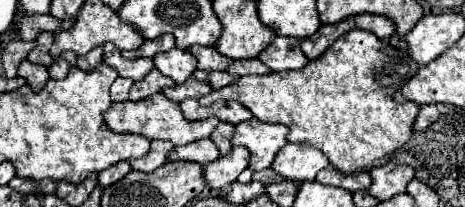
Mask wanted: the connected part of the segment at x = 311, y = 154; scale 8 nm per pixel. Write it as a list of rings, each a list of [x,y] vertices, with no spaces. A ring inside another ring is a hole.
[[[285,144],[271,164],[277,174],[295,182],[315,180],[317,172],[327,166],[329,160],[309,144]]]

